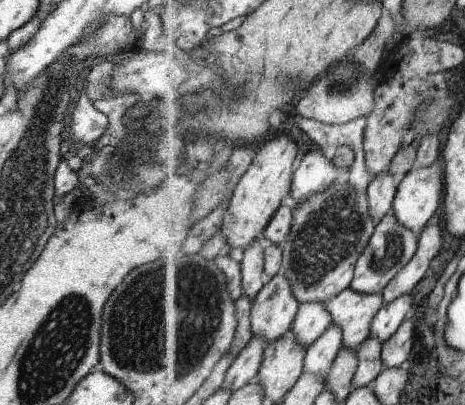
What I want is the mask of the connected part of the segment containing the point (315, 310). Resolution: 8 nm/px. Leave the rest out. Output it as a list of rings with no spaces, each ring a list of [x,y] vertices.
[[[307,302],[300,304],[300,310],[292,325],[295,340],[309,348],[316,342],[331,326],[333,318],[323,302]]]

